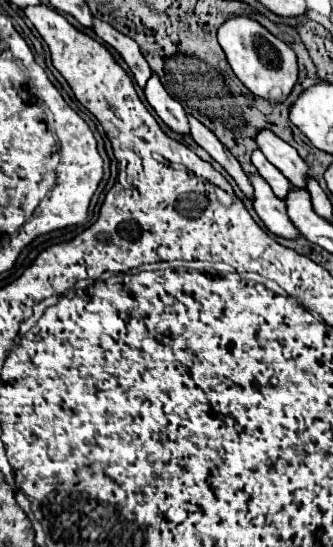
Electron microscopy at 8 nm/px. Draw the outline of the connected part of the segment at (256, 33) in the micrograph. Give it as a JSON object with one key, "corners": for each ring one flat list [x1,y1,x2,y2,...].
{"corners":[[231,17,219,27,217,39,227,55,231,69,251,93,269,101,283,101,291,93,293,85,297,83,295,53,287,43,267,31,259,21,251,17]]}

